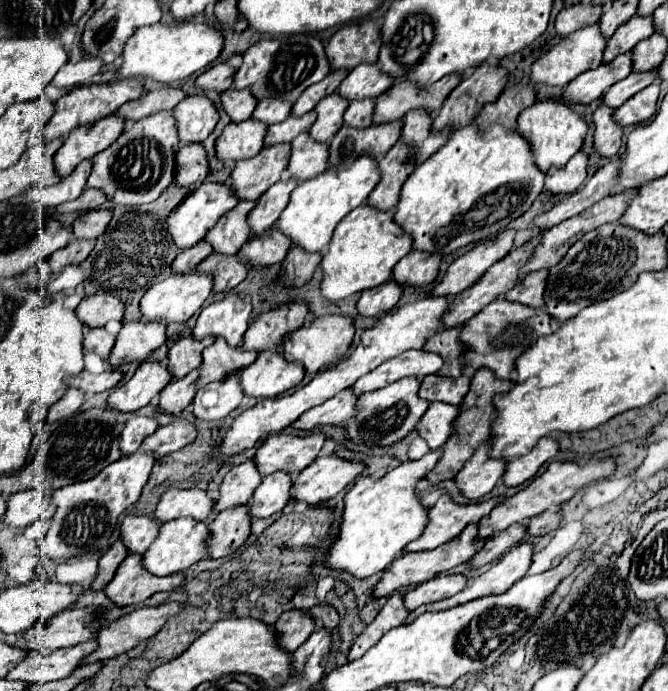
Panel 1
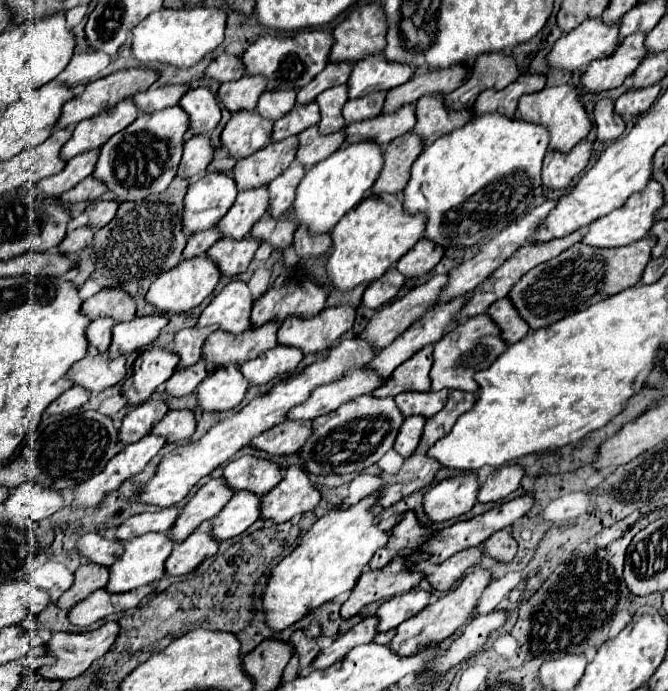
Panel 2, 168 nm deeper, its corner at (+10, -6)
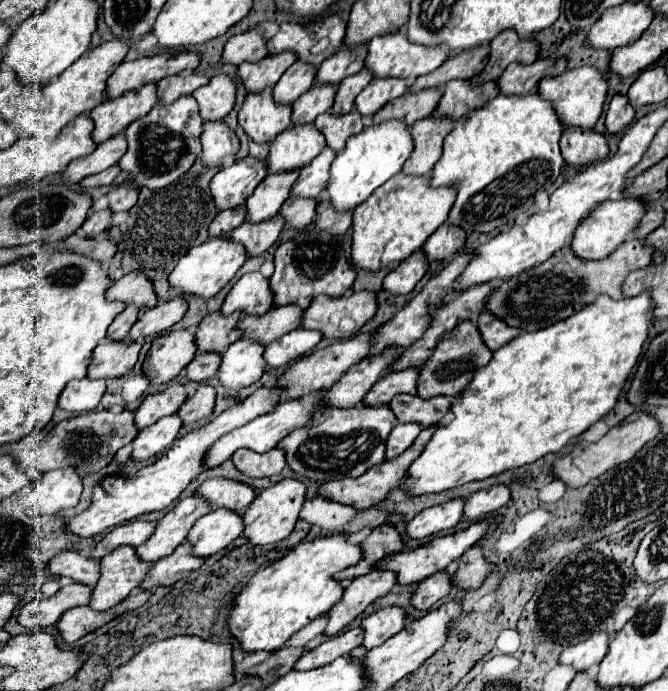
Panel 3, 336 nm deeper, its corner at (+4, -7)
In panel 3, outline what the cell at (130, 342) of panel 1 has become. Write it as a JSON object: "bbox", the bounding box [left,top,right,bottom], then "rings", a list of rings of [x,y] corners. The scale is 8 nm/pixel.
{"bbox":[127,298,187,342],"rings":[[[175,298],[169,302],[159,302],[155,308],[147,310],[129,330],[127,342],[137,342],[147,336],[163,334],[173,324],[177,324],[187,310],[187,302],[183,298]]]}

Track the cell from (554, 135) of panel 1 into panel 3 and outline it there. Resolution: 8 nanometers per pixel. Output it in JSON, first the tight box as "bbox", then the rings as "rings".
{"bbox":[537,66,607,128],"rings":[[[581,66],[575,70],[565,70],[555,78],[543,78],[537,92],[543,100],[551,102],[555,114],[561,118],[559,122],[565,128],[593,128],[603,112],[603,102],[607,96],[605,78],[591,66]]]}

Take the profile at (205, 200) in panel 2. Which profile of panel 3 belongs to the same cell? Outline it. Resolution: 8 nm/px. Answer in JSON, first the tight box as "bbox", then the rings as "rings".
{"bbox":[211,156,267,210],"rings":[[[251,156],[237,160],[231,166],[221,168],[211,178],[211,196],[215,200],[217,210],[233,210],[245,204],[245,200],[251,196],[255,186],[267,176],[267,170],[263,168],[263,160],[255,160]]]}

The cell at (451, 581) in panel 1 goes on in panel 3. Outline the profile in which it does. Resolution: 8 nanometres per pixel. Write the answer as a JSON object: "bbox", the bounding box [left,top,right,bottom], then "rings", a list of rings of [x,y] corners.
{"bbox":[361,606,407,648],"rings":[[[387,606],[387,608],[381,608],[375,614],[367,616],[361,622],[361,626],[365,628],[363,646],[375,648],[375,646],[383,644],[385,640],[389,640],[391,636],[395,636],[397,632],[401,632],[405,628],[405,620],[407,620],[407,612],[401,606]]]}

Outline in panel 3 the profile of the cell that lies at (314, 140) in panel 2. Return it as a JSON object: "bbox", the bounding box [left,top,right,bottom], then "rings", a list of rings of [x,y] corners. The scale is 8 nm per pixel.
{"bbox":[315,110,363,152],"rings":[[[357,110],[345,116],[333,116],[331,112],[327,112],[323,116],[317,116],[315,128],[325,136],[327,148],[331,148],[333,152],[341,152],[345,148],[345,140],[363,130],[363,120]]]}

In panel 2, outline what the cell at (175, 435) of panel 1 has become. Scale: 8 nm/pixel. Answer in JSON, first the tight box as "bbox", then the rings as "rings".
{"bbox":[153,409,197,443],"rings":[[[173,409],[169,411],[157,427],[153,427],[153,435],[161,435],[167,439],[167,443],[189,439],[195,433],[197,421],[193,409]]]}

